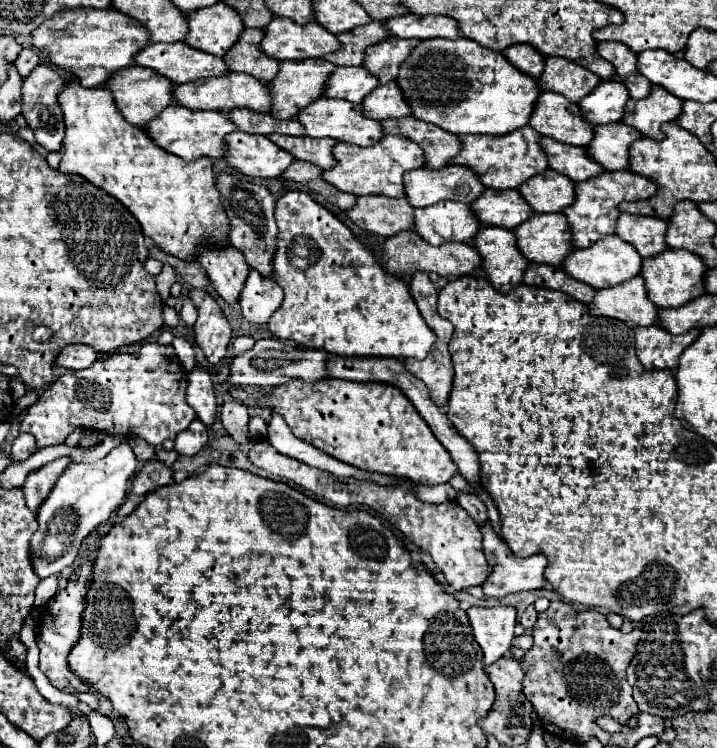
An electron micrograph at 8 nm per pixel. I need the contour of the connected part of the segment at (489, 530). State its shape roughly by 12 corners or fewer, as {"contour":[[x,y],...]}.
{"contour":[[480,526],[486,562],[486,596],[544,586],[546,558],[518,558],[494,532]]}

